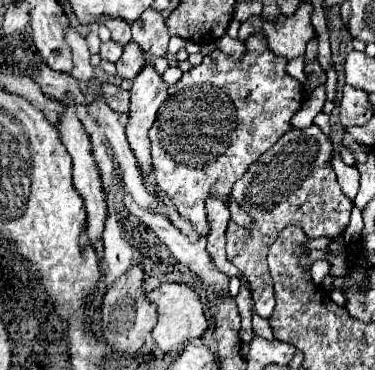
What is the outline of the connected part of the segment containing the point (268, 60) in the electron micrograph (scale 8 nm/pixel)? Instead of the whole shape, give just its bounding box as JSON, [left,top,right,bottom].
[148,35,302,235]

